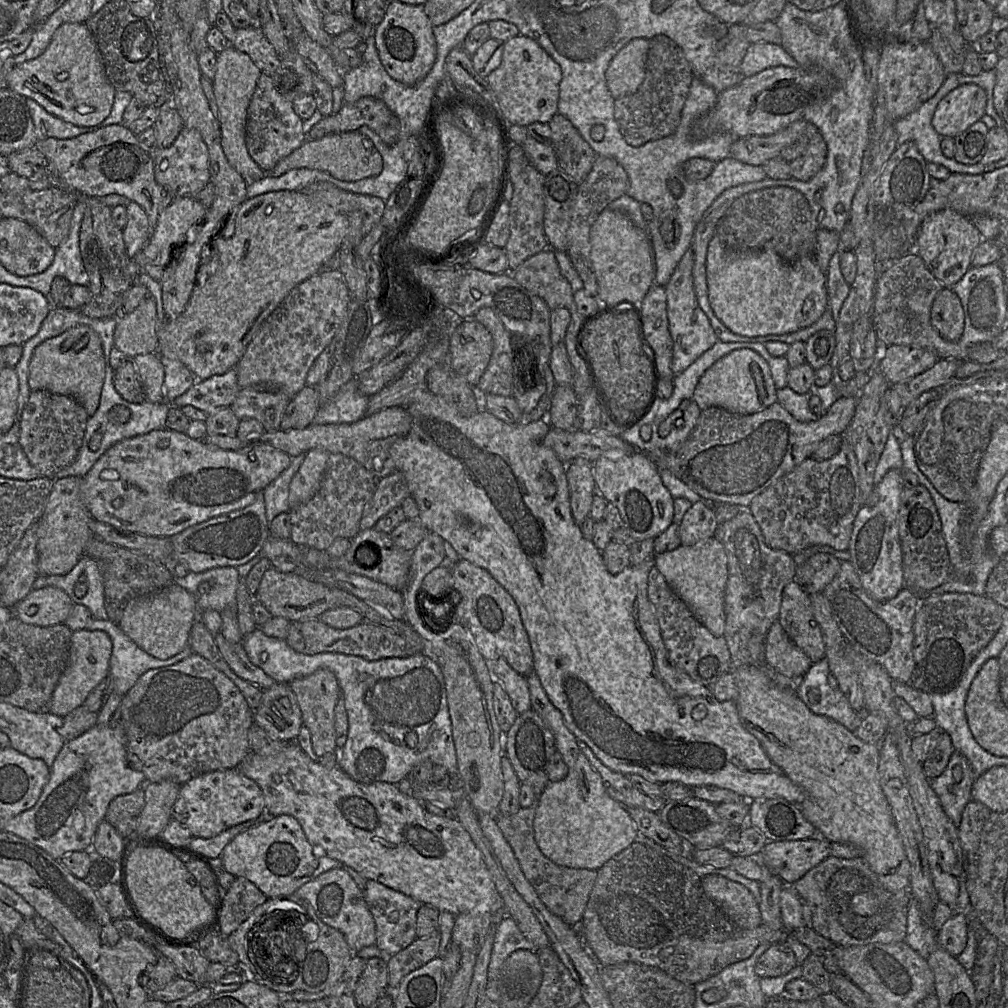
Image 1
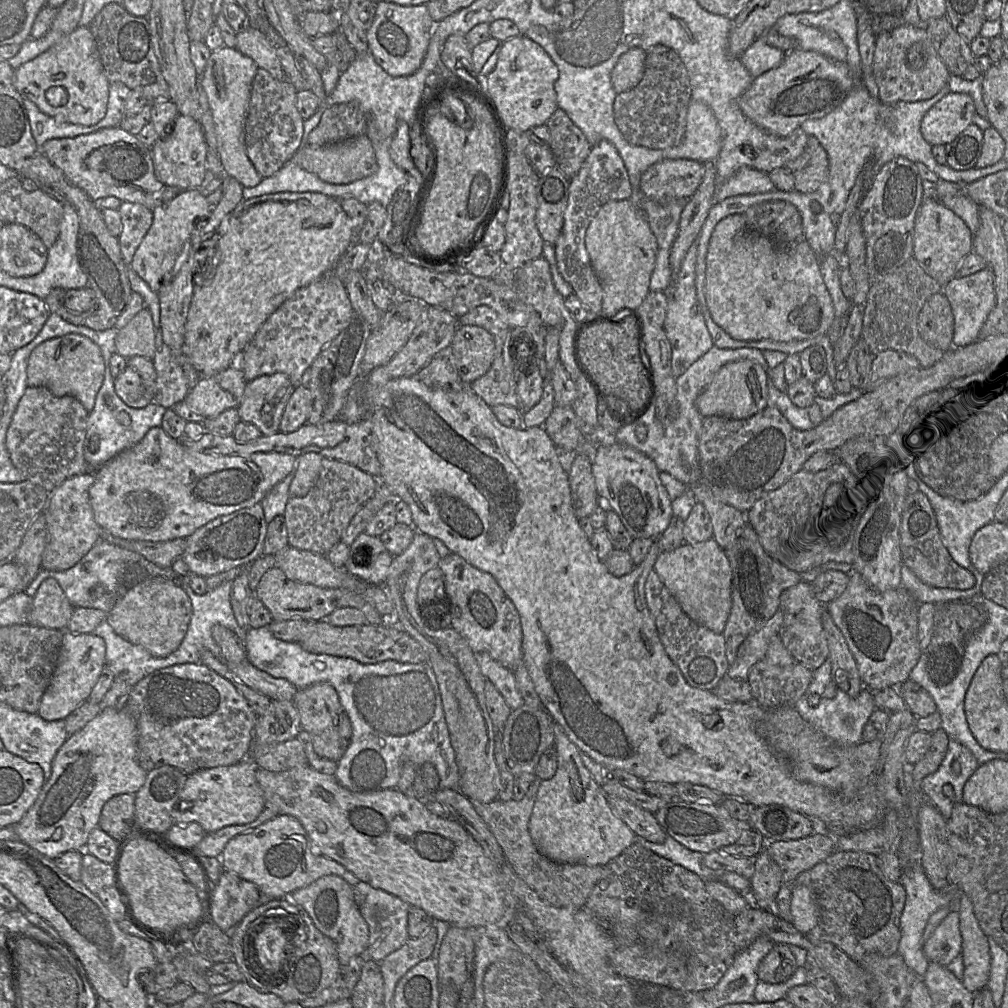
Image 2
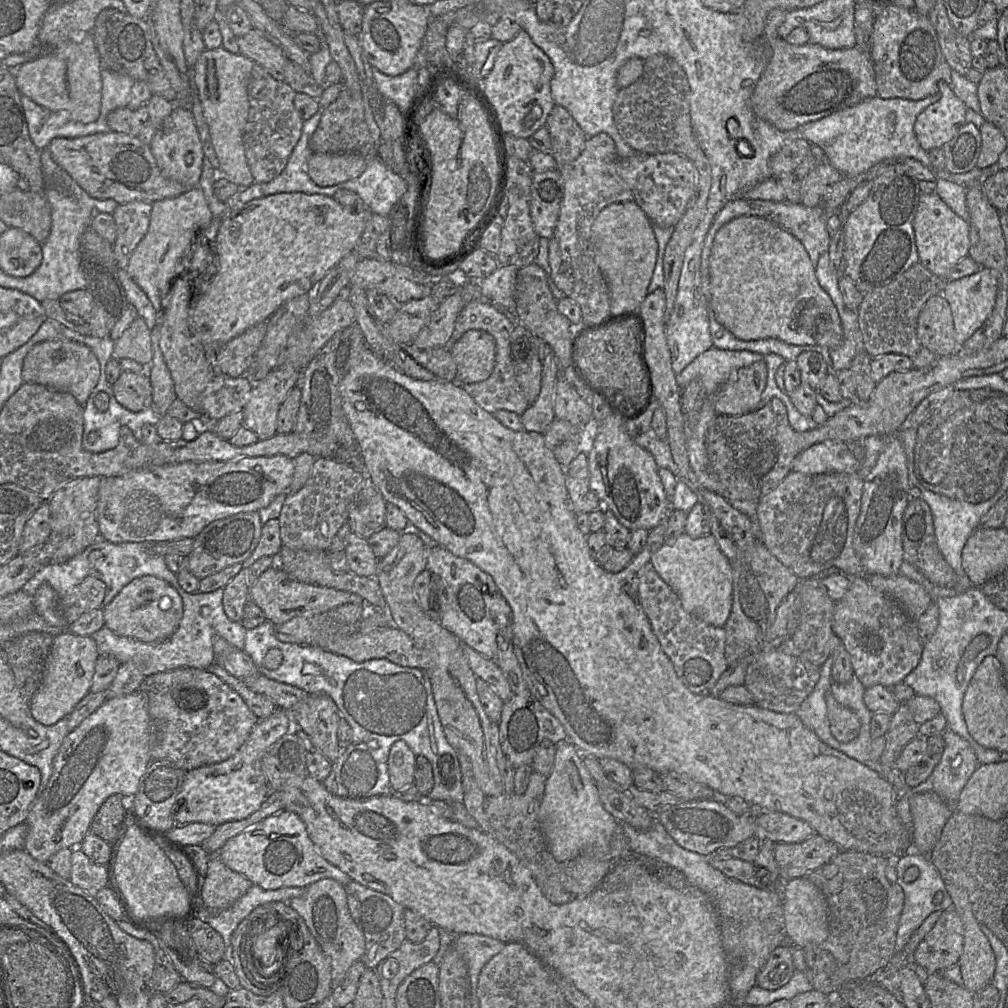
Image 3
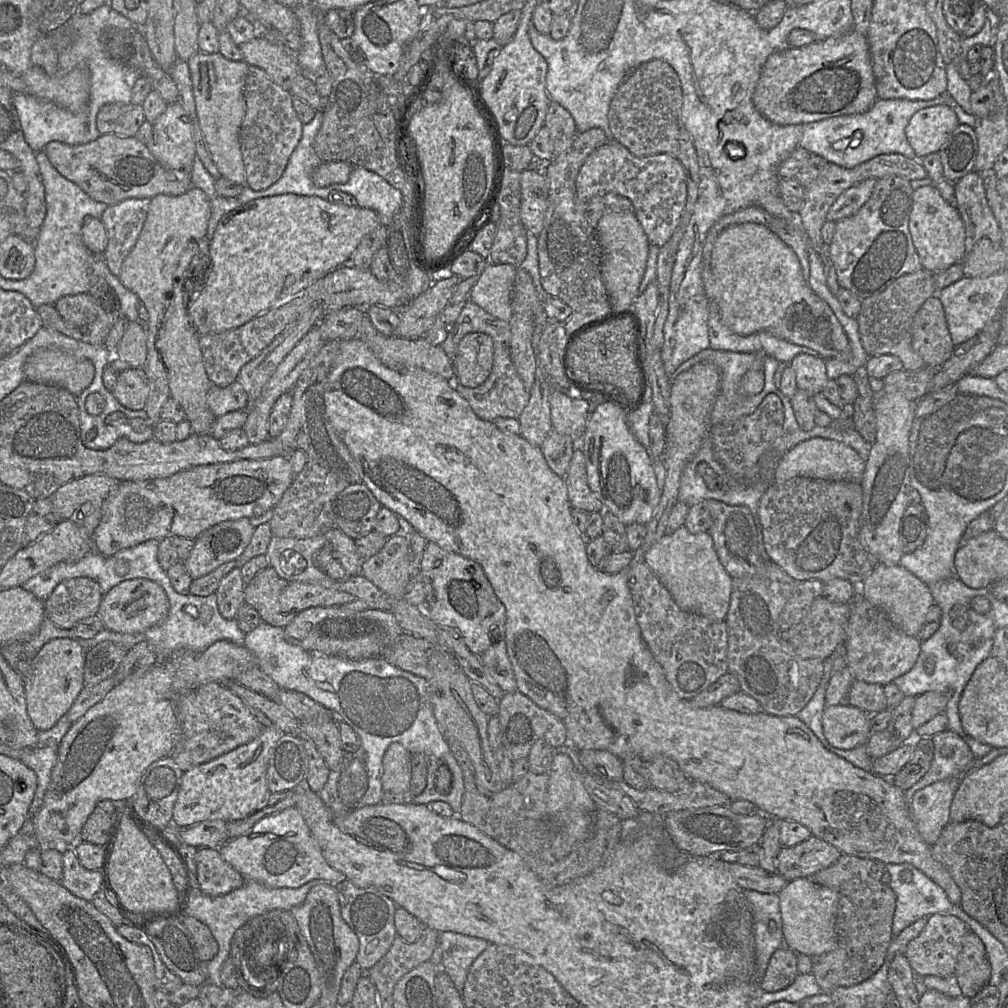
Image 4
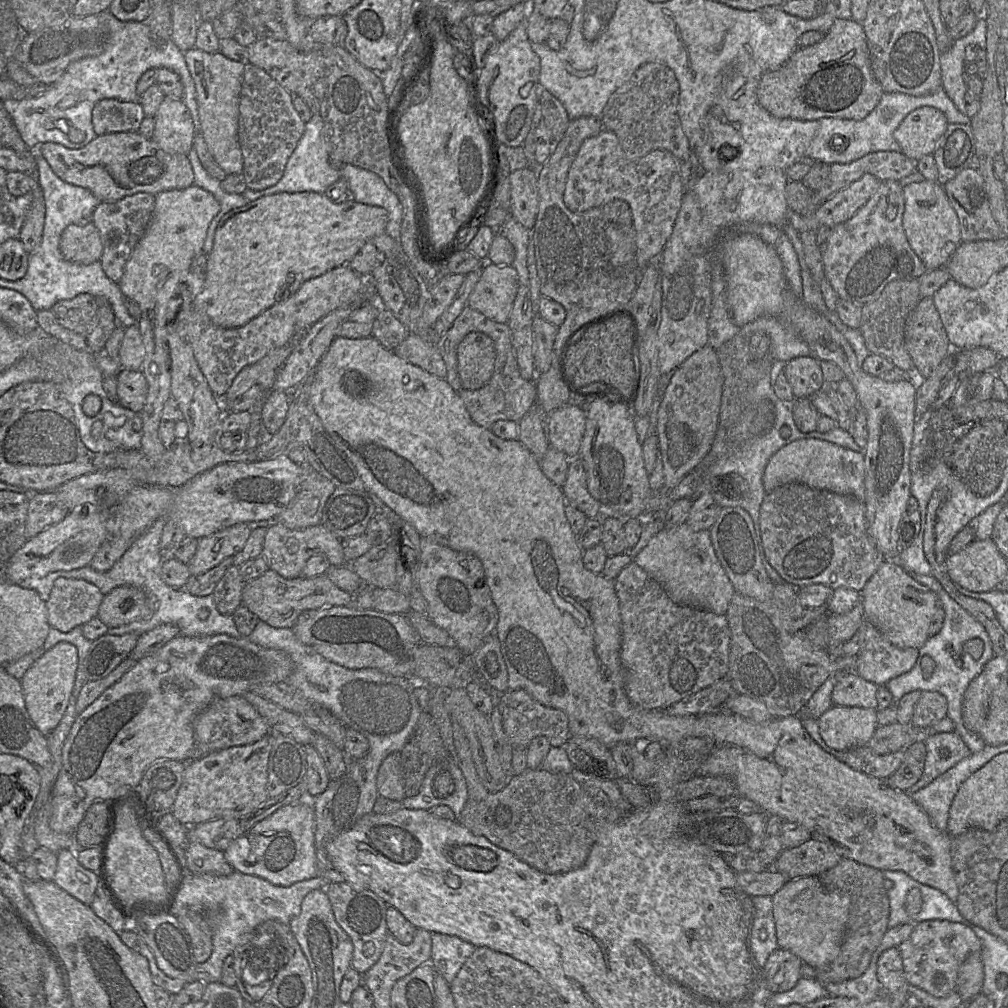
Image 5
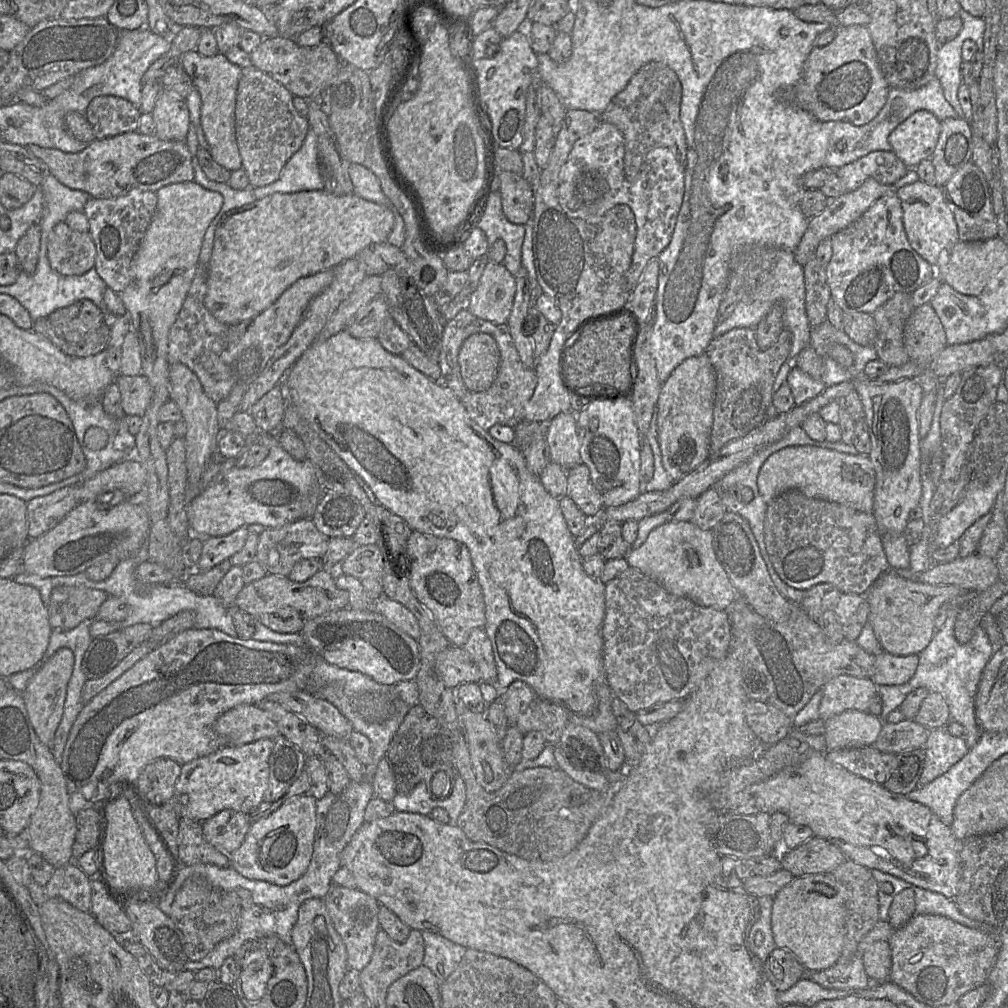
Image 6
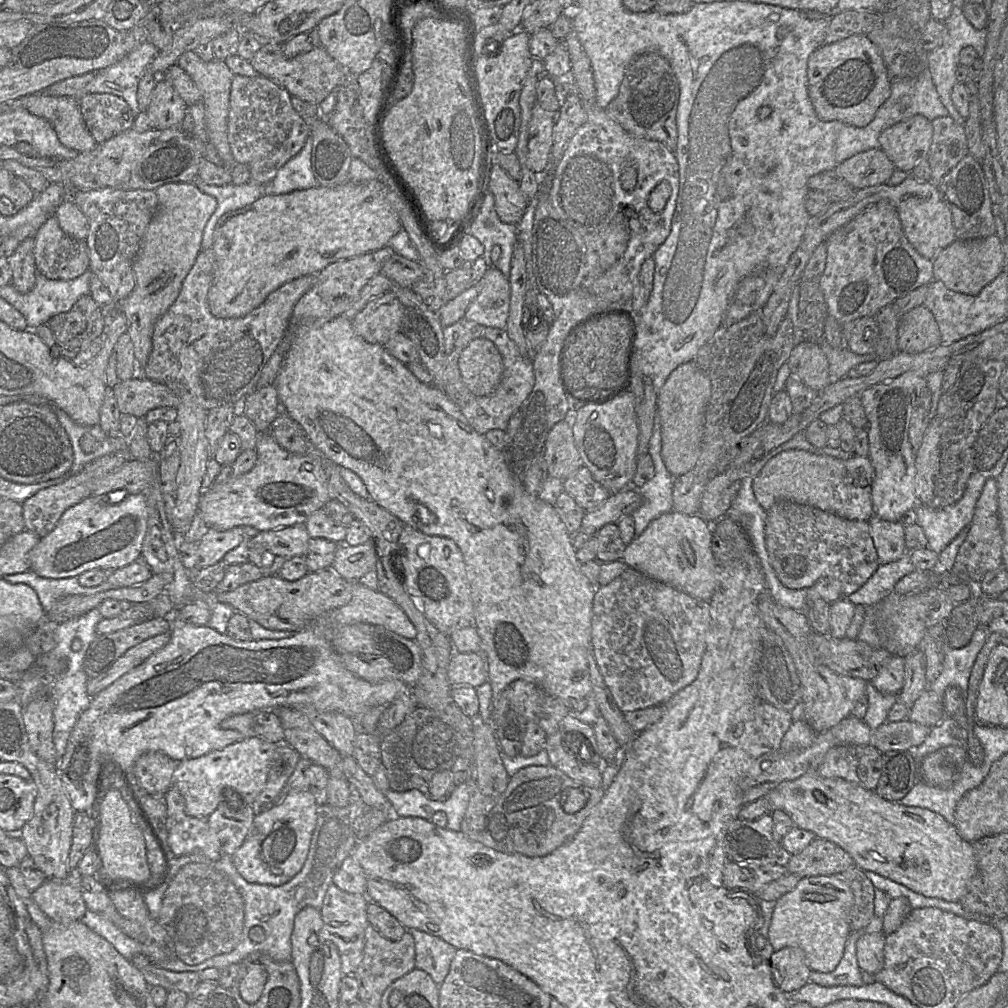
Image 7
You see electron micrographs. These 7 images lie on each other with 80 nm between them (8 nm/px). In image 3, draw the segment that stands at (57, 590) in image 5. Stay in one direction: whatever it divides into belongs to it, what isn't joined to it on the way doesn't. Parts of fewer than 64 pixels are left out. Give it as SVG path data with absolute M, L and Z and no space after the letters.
M87 576L81 583L58 597L58 607L68 624L75 622L82 614L103 608L106 585L99 579Z

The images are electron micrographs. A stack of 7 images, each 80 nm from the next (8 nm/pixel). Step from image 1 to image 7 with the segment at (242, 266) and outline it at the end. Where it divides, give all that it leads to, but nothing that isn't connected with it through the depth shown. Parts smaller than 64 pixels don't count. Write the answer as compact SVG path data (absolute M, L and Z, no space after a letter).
M382 179L366 183L349 181L336 187L314 187L281 195L263 195L254 203L225 213L214 230L215 268L208 292L211 313L222 319L244 317L259 307L270 293L294 279L318 274L328 265L379 250L402 225Z

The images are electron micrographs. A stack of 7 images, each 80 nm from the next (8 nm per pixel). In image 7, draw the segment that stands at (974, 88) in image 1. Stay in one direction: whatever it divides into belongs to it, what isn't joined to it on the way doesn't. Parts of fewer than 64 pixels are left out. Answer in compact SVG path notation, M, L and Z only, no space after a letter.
M918 114L884 130L879 136L880 149L897 170L910 173L919 161L927 159L932 136L932 122Z

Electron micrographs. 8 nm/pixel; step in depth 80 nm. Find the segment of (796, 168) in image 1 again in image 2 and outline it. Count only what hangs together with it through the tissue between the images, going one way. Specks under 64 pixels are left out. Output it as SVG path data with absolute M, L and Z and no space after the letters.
M819 145L811 154L808 164L793 173L795 190L801 193L815 192L829 176L829 158L826 150Z

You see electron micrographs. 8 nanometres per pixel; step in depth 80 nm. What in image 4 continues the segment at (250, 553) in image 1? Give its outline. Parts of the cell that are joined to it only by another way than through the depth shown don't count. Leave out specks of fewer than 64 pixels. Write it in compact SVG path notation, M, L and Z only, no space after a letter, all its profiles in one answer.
M240 518L216 524L194 539L194 548L185 567L192 577L205 576L220 565L235 561L249 544L255 528L250 519Z

